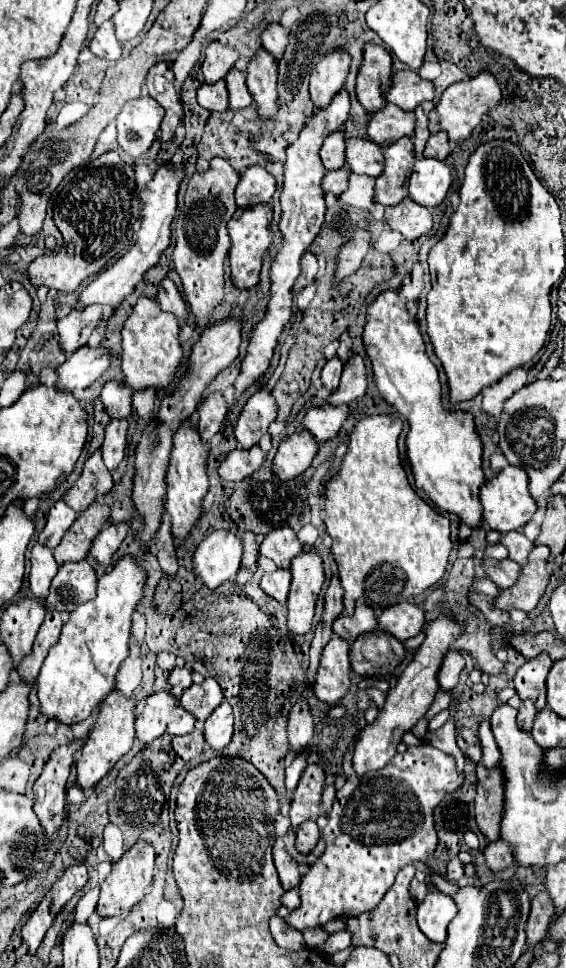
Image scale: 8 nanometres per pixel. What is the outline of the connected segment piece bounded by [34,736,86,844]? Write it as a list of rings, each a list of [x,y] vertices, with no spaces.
[[[86,736],[68,746],[56,748],[46,762],[42,774],[34,782],[34,812],[40,820],[46,844],[52,840],[52,834],[62,826],[66,814],[66,780],[70,774],[70,766],[74,762],[74,754],[82,748]]]

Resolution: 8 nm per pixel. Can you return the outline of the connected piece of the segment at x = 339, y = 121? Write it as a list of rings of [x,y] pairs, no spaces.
[[[342,88],[332,102],[316,110],[312,116],[308,116],[304,128],[300,130],[300,136],[294,144],[288,146],[286,150],[286,164],[284,164],[284,190],[280,194],[280,204],[282,204],[282,218],[280,218],[280,230],[284,236],[282,248],[276,256],[276,262],[272,264],[272,298],[268,304],[266,318],[254,326],[252,340],[248,346],[248,356],[242,360],[240,376],[236,380],[236,398],[262,374],[268,370],[274,346],[278,344],[278,336],[284,328],[284,324],[292,318],[292,286],[300,274],[300,258],[308,250],[308,246],[314,242],[316,234],[320,232],[320,226],[324,222],[326,214],[326,204],[324,204],[324,190],[322,190],[322,178],[326,174],[326,168],[320,162],[320,146],[328,134],[334,130],[342,130],[344,122],[350,112],[350,98],[346,88]]]

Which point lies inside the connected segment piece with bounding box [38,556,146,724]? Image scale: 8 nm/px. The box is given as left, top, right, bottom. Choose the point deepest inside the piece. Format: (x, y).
(79, 671)

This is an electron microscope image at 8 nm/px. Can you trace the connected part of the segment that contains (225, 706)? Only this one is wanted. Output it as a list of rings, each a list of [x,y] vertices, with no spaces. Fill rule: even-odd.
[[[224,700],[204,722],[204,736],[214,750],[222,750],[224,746],[230,744],[232,734],[234,734],[234,714],[232,706]]]

